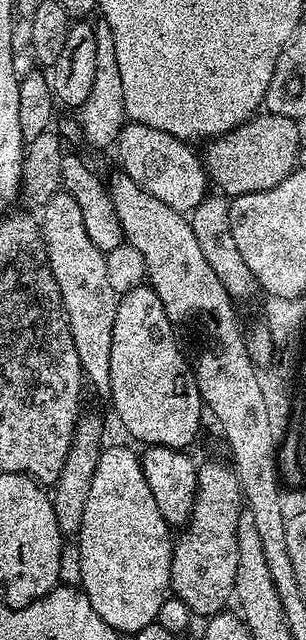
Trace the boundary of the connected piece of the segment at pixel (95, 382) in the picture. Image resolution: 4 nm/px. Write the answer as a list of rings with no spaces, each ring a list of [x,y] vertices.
[[[55,192],[41,205],[41,212],[43,216],[38,217],[38,222],[47,261],[61,290],[61,302],[69,330],[73,334],[73,346],[77,346],[77,358],[83,367],[86,383],[95,387],[97,395],[110,397],[109,346],[113,340],[113,318],[117,314],[119,296],[109,282],[106,255],[97,246],[93,246],[85,230],[85,218],[81,218],[81,206],[73,202],[68,192]]]

